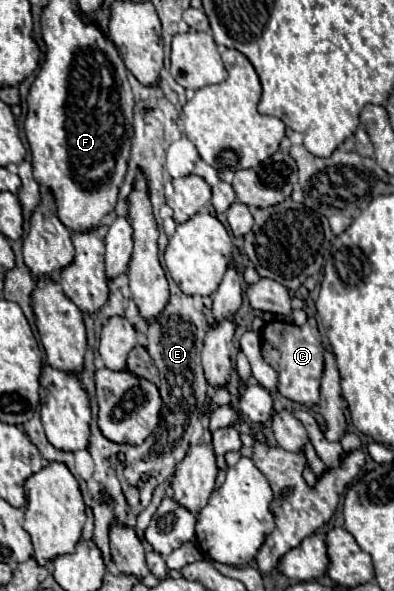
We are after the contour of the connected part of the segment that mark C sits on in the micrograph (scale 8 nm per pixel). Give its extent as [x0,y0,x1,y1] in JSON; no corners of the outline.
[261,318,325,408]

